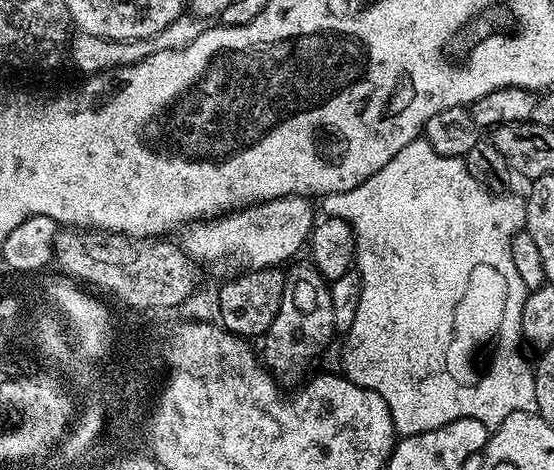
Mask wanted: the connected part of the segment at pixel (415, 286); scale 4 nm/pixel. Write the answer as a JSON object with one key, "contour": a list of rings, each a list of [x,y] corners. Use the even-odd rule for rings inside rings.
{"contour":[[[419,139],[408,143],[404,151],[396,154],[387,165],[380,167],[380,171],[376,171],[376,175],[372,175],[364,183],[348,191],[327,193],[321,198],[320,209],[322,205],[321,212],[325,216],[344,219],[354,229],[354,265],[361,281],[355,319],[344,337],[346,346],[342,349],[341,372],[352,383],[368,391],[376,391],[376,395],[380,395],[380,399],[388,403],[394,432],[399,438],[415,437],[424,431],[436,431],[453,421],[479,421],[488,427],[496,427],[504,419],[508,419],[512,411],[532,413],[538,408],[534,371],[531,362],[528,363],[522,358],[520,315],[524,311],[524,299],[528,291],[524,283],[520,283],[520,274],[516,271],[516,263],[512,263],[510,250],[514,237],[523,232],[526,207],[521,196],[510,196],[495,195],[489,189],[482,188],[476,183],[476,179],[472,179],[463,158],[440,155],[425,139]]]}

